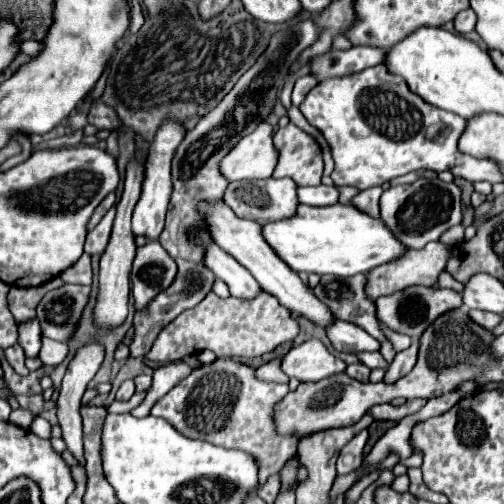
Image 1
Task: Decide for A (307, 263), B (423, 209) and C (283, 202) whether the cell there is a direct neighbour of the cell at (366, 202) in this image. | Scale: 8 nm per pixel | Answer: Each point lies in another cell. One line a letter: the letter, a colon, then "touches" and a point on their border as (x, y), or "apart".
A: touches (364, 212)
B: touches (379, 206)
C: apart

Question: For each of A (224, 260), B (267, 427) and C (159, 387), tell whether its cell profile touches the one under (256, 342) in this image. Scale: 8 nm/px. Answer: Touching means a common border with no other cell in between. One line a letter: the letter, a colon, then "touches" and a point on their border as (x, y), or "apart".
A: touches (245, 298)
B: touches (231, 358)
C: touches (171, 361)

